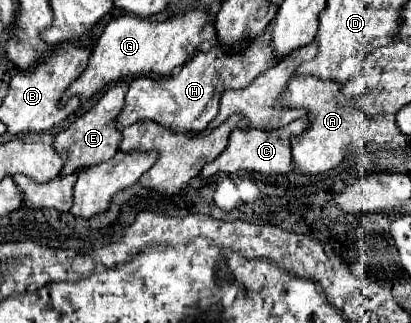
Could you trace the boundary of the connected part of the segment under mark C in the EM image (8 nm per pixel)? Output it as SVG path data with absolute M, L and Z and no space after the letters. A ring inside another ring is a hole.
M296 119L292 121L288 127L280 127L276 131L260 131L260 129L234 129L230 133L230 141L228 147L210 163L206 163L202 167L202 177L208 179L216 173L226 173L226 175L234 175L238 171L252 171L252 173L262 173L262 175L282 175L282 173L290 173L292 167L292 155L290 155L290 137L298 135L300 131L304 131L304 127L308 127L308 119Z

